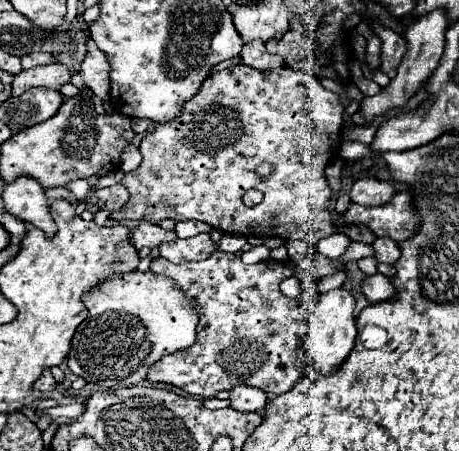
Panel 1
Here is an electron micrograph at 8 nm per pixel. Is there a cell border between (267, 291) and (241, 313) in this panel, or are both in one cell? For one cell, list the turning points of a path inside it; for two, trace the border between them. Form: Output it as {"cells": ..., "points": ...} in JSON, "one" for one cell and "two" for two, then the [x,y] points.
{"cells":"one","points":[[262,311]]}

